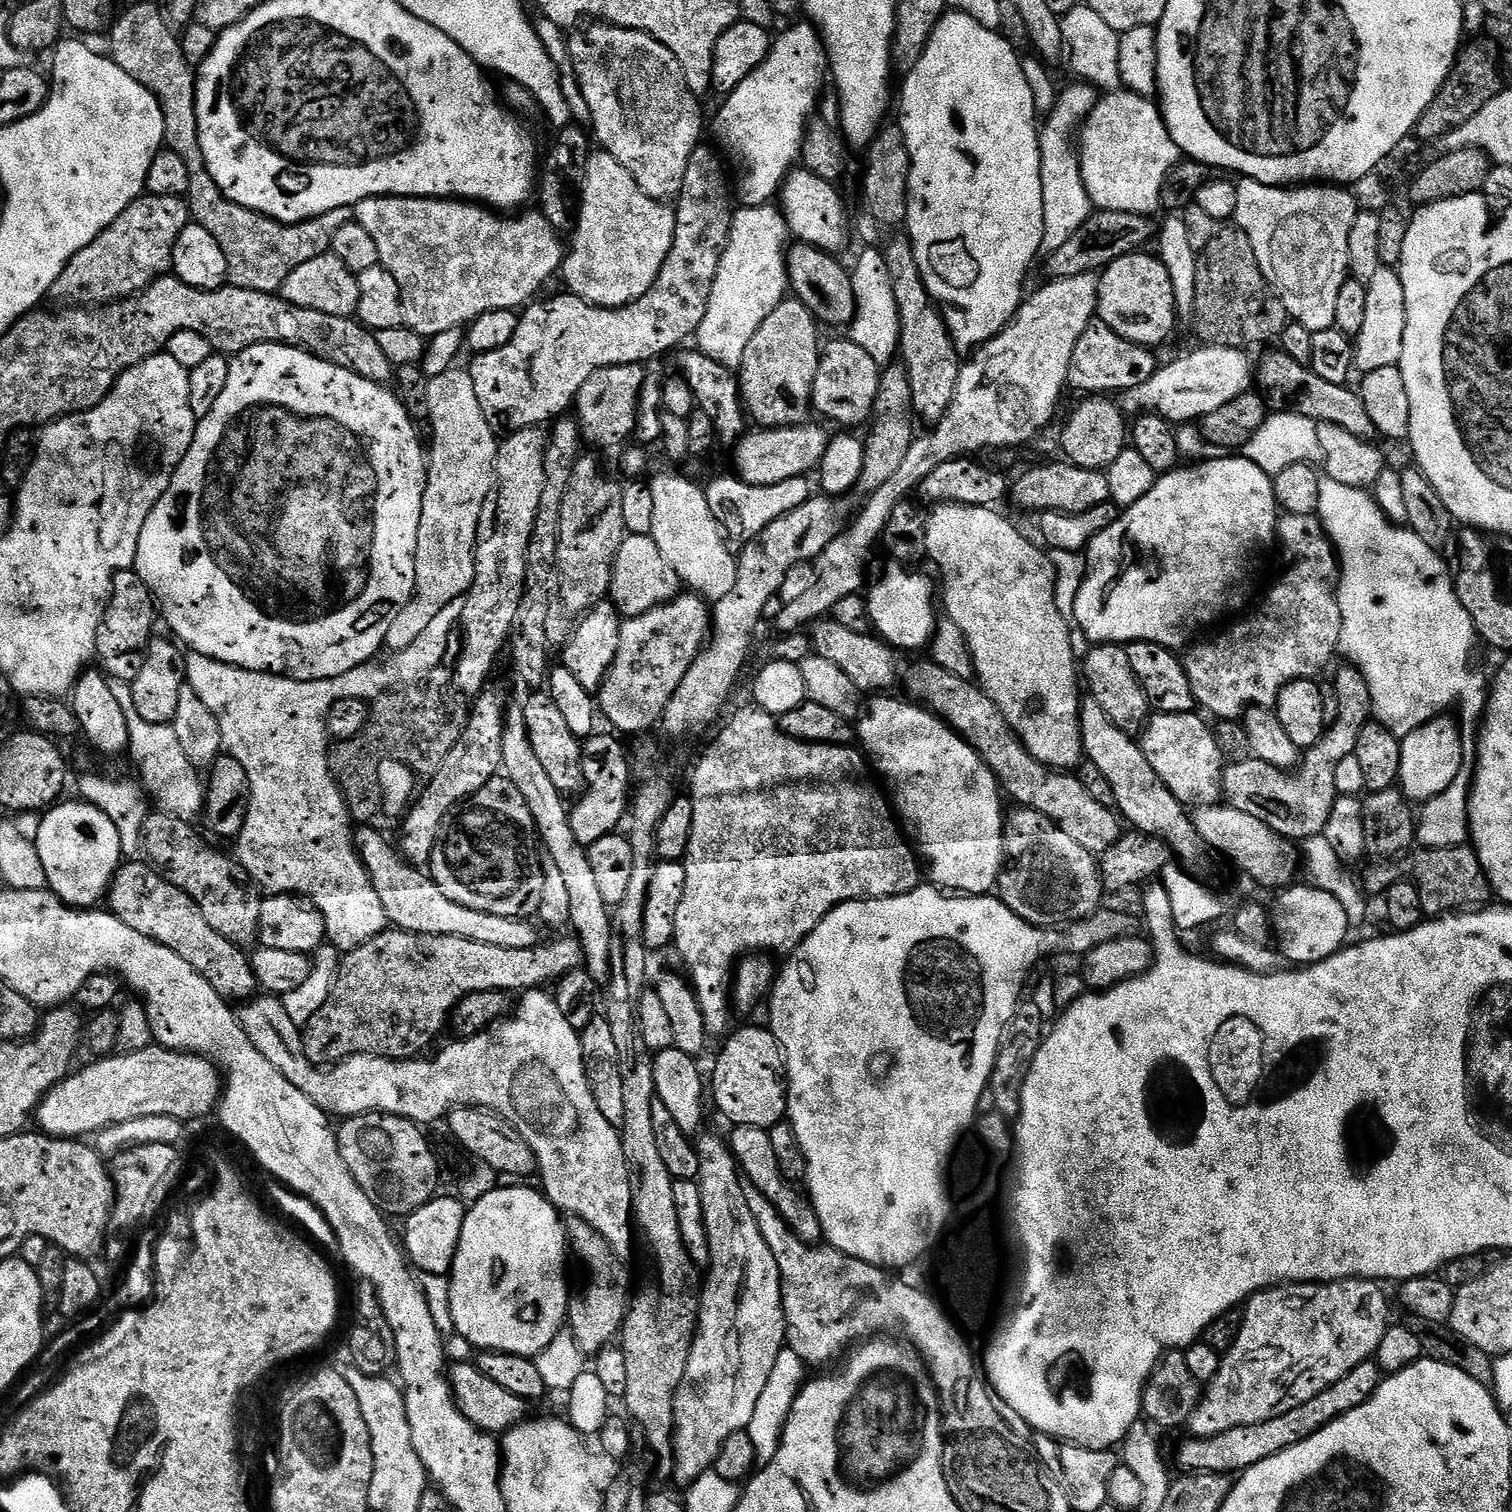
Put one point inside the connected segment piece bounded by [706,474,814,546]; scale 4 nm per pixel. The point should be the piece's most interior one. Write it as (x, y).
(744, 510)

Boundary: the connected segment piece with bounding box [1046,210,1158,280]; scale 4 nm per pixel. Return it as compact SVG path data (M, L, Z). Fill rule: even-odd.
M1093 211L1091 218L1084 223L1082 230L1078 230L1078 234L1074 234L1074 238L1070 238L1070 242L1065 242L1059 250L1047 253L1049 272L1047 275L1053 280L1061 280L1062 278L1074 278L1078 274L1087 272L1099 273L1107 268L1110 262L1131 252L1147 249L1153 243L1157 232L1157 225L1151 215Z

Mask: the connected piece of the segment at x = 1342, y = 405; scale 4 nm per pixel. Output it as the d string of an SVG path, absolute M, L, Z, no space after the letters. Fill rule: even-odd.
M1275 350L1264 360L1264 365L1259 365L1258 371L1255 373L1254 380L1258 385L1259 391L1265 401L1273 409L1284 410L1291 406L1295 411L1301 412L1306 418L1315 420L1317 424L1337 424L1342 426L1342 430L1350 430L1350 434L1354 434L1363 440L1375 441L1378 433L1374 422L1370 422L1370 414L1366 411L1366 402L1362 402L1359 391L1355 387L1348 384L1335 384L1334 382L1326 382L1326 378L1318 378L1318 374L1314 374L1311 367L1306 364L1294 362L1294 358L1290 358L1282 350Z

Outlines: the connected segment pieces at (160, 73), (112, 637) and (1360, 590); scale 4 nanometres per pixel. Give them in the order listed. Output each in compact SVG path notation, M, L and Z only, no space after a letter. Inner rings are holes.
M159 3L136 4L129 12L121 16L119 13L118 19L111 25L111 32L111 59L122 66L130 78L149 88L162 106L167 151L178 154L182 162L186 162L186 170L190 170L190 190L186 199L191 219L218 238L218 246L222 246L222 254L226 254L228 284L242 290L279 293L286 278L290 278L302 262L310 262L310 258L325 255L331 249L334 234L338 234L342 226L353 223L353 209L339 208L303 220L300 224L284 224L226 198L218 182L210 178L210 170L206 166L206 158L202 158L202 146L198 142L197 73L193 65L186 62L180 36L160 13Z
M135 570L120 572L112 579L112 597L108 603L106 614L98 626L96 639L96 660L99 667L112 680L131 682L142 674L144 649L152 643L152 619L157 619L158 605L152 599L152 591L142 582Z
M1321 475L1320 478L1320 501L1318 502L1318 515L1324 521L1324 529L1328 531L1328 537L1336 545L1337 553L1342 561L1342 571L1340 574L1340 590L1338 592L1338 602L1342 610L1342 634L1340 635L1339 651L1344 652L1344 656L1349 665L1359 668L1370 686L1370 698L1372 699L1372 710L1375 719L1386 730L1395 732L1401 737L1409 736L1414 730L1418 730L1426 722L1430 722L1436 716L1445 715L1457 704L1460 712L1464 715L1465 725L1483 721L1484 709L1488 707L1488 693L1490 691L1489 681L1484 681L1484 676L1472 665L1472 651L1478 645L1476 627L1462 602L1456 593L1453 573L1448 572L1448 564L1445 557L1439 552L1435 552L1418 534L1414 534L1407 526L1397 526L1392 523L1388 516L1380 509L1376 503L1375 495L1371 491L1355 488L1354 486L1342 486L1342 482L1334 482L1334 478Z

